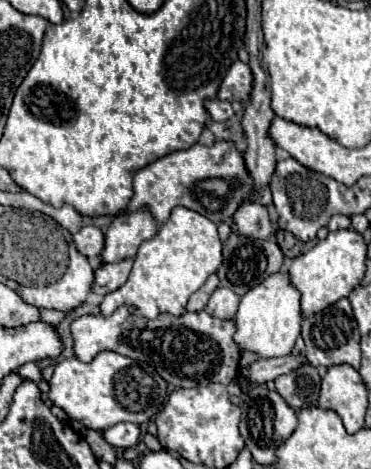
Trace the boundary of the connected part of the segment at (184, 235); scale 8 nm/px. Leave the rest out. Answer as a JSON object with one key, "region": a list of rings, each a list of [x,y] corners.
{"region":[[[174,207],[170,219],[160,225],[158,233],[140,245],[128,281],[120,289],[108,293],[100,309],[104,315],[110,315],[118,307],[130,303],[136,307],[138,315],[146,319],[154,319],[164,311],[182,315],[188,297],[204,285],[210,273],[218,271],[220,263],[222,243],[218,237],[218,227],[208,217],[192,209]]]}

